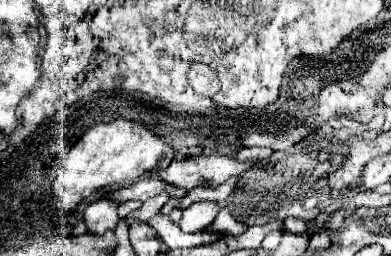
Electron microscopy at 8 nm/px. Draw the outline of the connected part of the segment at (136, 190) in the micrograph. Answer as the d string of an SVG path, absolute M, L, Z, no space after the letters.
M150 176L150 178L140 178L138 182L134 182L134 184L126 186L126 188L118 188L118 190L110 192L108 198L110 198L112 202L116 202L116 204L118 204L118 202L122 204L122 202L128 202L128 200L140 200L140 202L146 202L148 198L156 196L156 194L162 192L164 188L170 190L172 196L184 196L184 192L186 192L186 190L168 186L168 184L162 182L158 176Z

